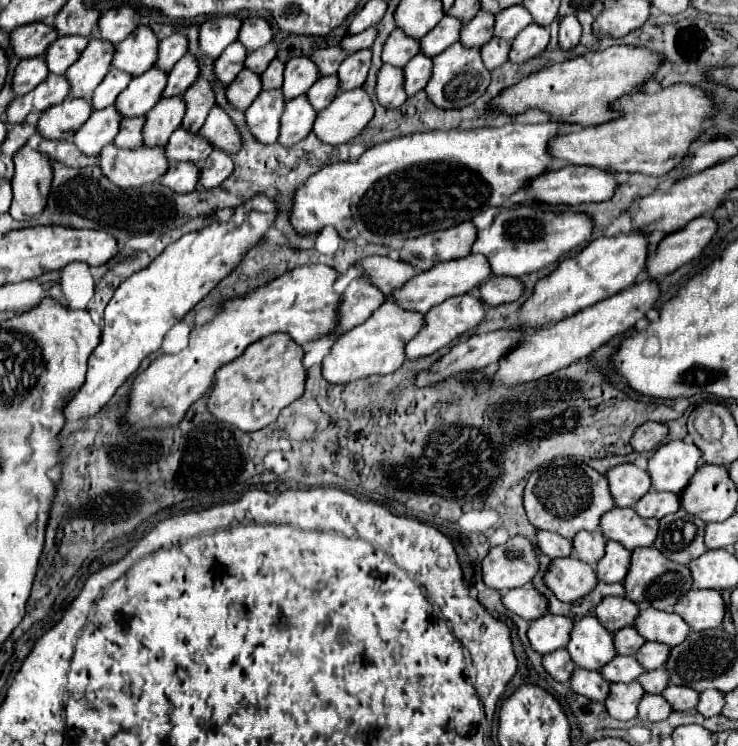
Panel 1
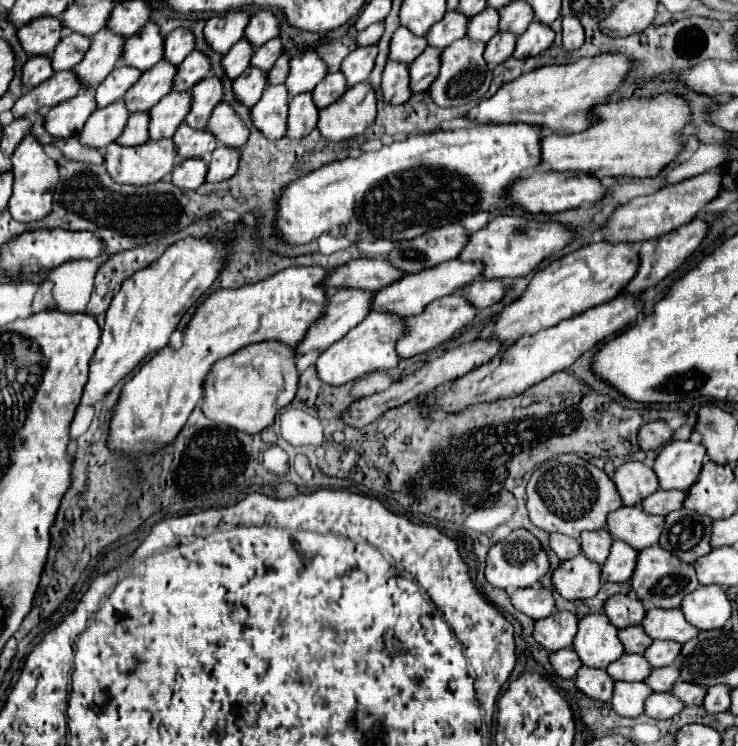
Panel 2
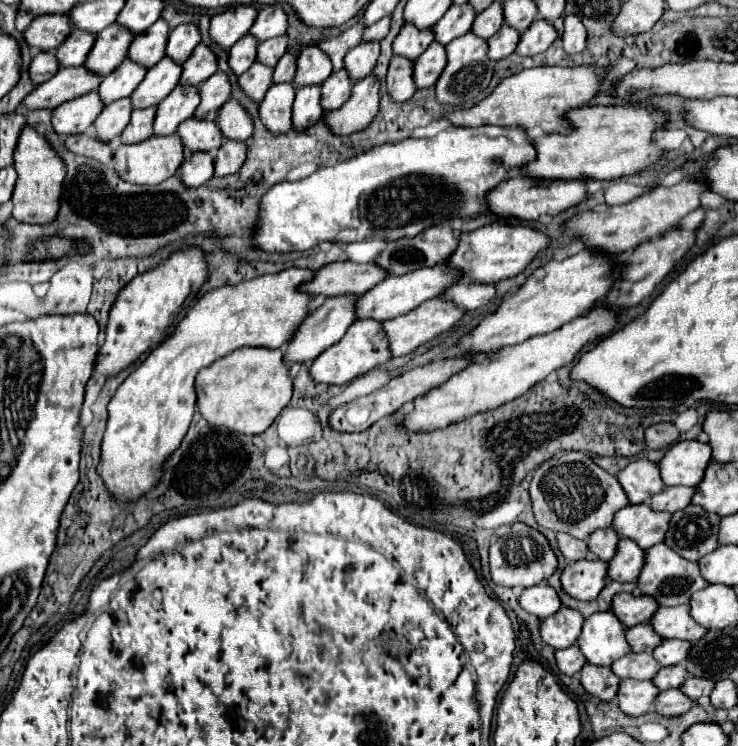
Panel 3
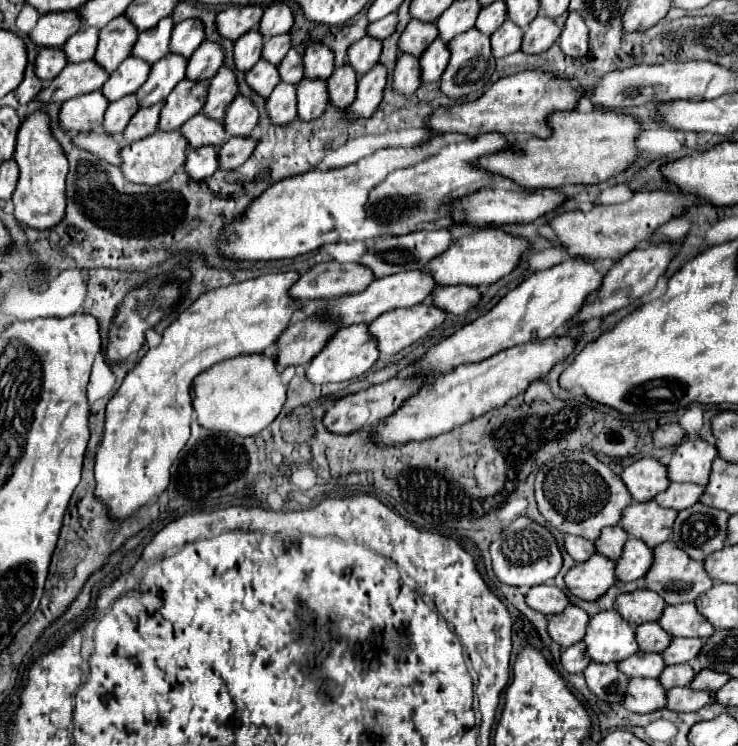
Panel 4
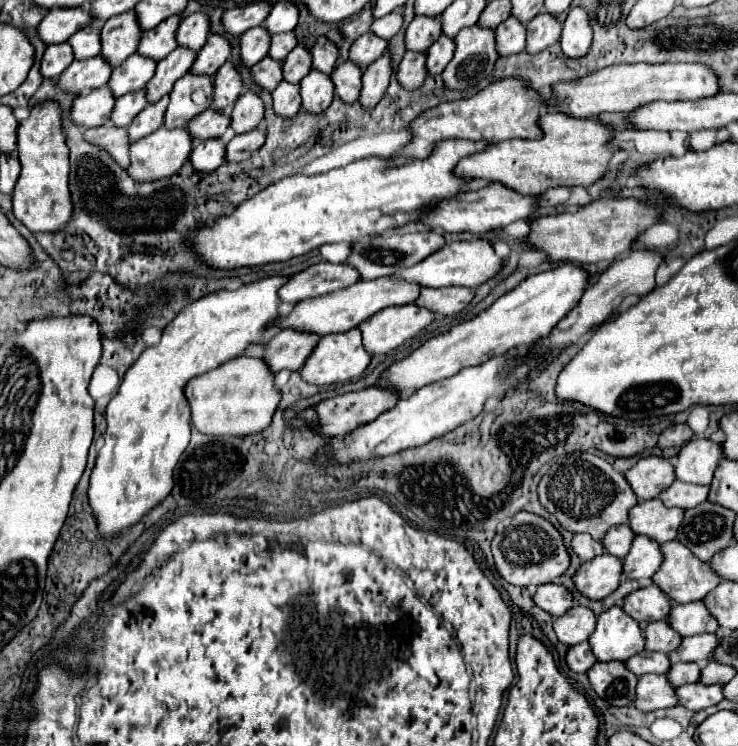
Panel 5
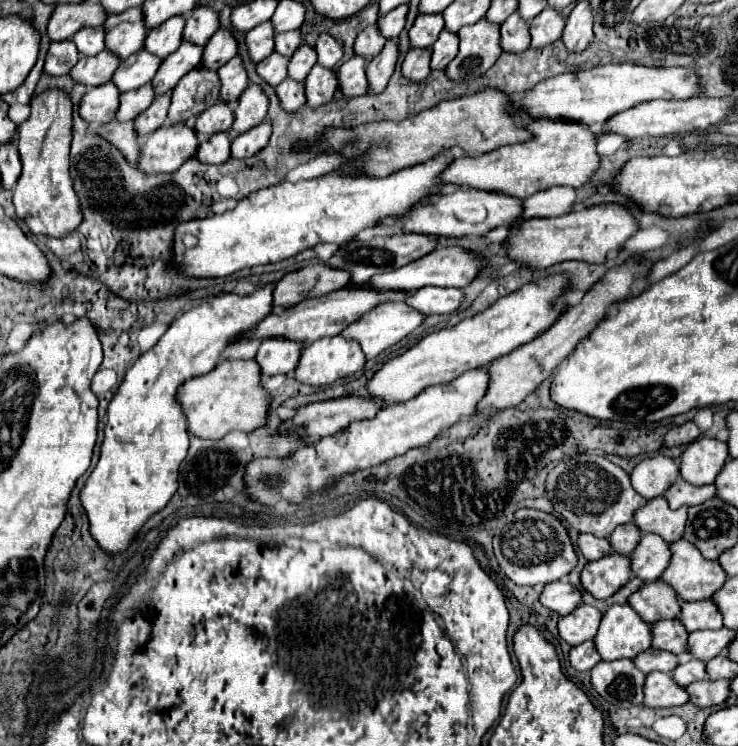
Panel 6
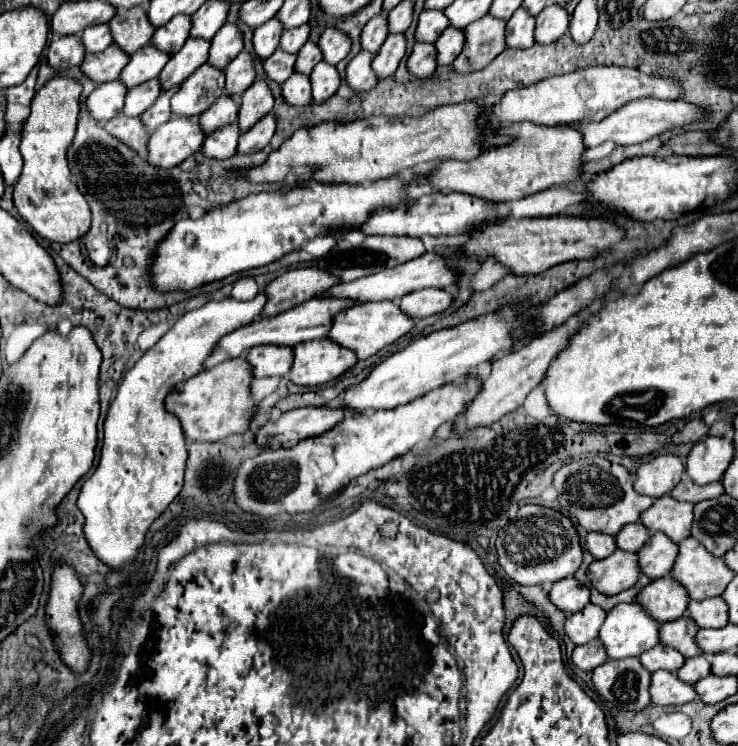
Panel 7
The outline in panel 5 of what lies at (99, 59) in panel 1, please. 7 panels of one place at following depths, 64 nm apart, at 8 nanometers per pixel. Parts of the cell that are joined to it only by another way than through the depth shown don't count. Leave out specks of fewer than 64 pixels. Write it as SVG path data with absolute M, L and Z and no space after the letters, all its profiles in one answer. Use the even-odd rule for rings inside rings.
M124 12L120 16L112 16L102 26L102 50L100 56L112 66L120 66L130 54L136 52L136 44L140 42L142 30L136 24L134 12Z

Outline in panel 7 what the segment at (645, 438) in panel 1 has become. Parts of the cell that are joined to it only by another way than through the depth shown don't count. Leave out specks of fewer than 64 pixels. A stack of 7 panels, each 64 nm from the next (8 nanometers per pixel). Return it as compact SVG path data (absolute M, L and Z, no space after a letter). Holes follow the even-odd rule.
M700 418L688 420L686 426L672 436L672 444L688 444L688 442L696 444L700 438L706 436L706 432L708 432L708 426Z

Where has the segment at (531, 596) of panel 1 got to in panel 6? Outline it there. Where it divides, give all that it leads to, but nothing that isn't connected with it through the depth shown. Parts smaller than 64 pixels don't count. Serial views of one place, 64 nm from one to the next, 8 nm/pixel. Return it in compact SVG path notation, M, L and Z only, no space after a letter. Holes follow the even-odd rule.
M558 580L558 582L544 586L544 590L540 594L540 602L548 610L552 610L560 616L566 616L568 612L572 612L572 608L576 608L582 602L582 596L566 580Z

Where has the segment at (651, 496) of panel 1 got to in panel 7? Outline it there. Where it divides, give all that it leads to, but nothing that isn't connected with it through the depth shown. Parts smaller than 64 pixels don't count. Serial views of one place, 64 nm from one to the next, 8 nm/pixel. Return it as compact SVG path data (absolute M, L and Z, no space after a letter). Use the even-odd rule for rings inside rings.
M684 476L680 480L680 484L676 484L670 492L670 496L678 502L692 502L692 504L698 504L702 500L710 500L710 498L716 498L722 494L722 488L720 488L720 482L712 482L712 484L706 484L706 486L700 486L700 484L692 484L692 480L688 480L688 476Z

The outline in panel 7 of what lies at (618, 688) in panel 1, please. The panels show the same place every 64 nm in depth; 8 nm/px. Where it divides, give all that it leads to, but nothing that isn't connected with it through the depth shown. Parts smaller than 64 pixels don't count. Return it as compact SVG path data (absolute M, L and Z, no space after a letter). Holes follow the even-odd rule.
M654 672L650 680L650 700L656 706L680 706L696 700L690 684L676 680L672 672Z

